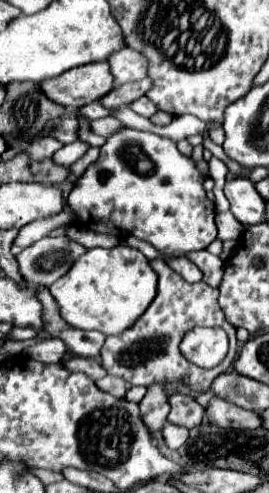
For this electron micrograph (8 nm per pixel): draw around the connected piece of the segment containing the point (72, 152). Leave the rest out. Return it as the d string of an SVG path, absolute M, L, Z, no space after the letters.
M74 141L74 143L68 143L68 145L64 145L62 149L58 149L58 151L52 155L52 161L54 161L56 165L70 167L70 165L76 163L86 151L88 151L88 145L86 145L86 143Z

